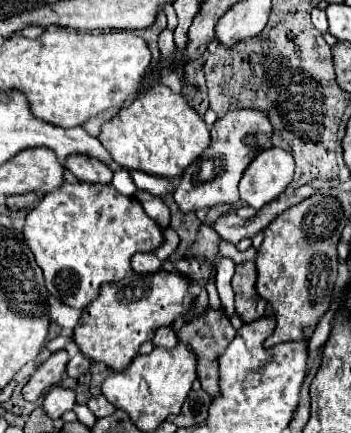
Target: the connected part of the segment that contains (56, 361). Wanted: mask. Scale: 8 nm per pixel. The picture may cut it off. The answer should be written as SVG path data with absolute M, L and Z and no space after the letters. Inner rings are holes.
M58 350L54 352L44 364L40 364L36 368L36 372L32 374L32 378L28 380L28 384L22 388L22 394L28 402L36 402L44 396L44 392L52 386L56 386L64 372L66 372L66 364L68 364L68 354L66 350Z

